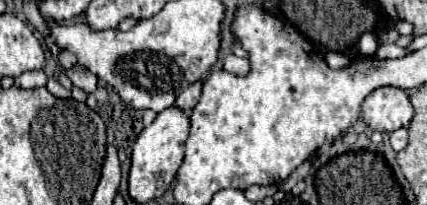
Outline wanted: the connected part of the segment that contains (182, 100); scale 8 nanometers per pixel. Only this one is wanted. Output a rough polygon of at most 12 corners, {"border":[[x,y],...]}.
{"border":[[202,80],[190,84],[176,106],[186,114],[198,104],[202,94]]}

